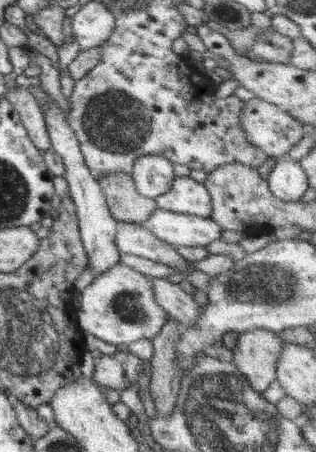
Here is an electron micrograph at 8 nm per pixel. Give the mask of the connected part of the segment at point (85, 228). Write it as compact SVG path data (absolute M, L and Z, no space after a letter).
M48 94L46 105L48 106L43 111L46 131L48 131L48 137L50 137L50 143L52 143L52 150L62 157L62 163L64 163L65 168L63 179L68 183L69 196L74 202L75 212L79 219L80 239L87 253L87 262L94 268L94 274L98 276L98 274L110 270L112 266L118 264L120 261L121 253L118 251L118 247L114 245L118 222L110 215L110 211L108 211L106 197L102 193L100 183L89 173L88 167L85 165L86 163L80 151L79 141L68 123L67 113L62 111L50 94Z

